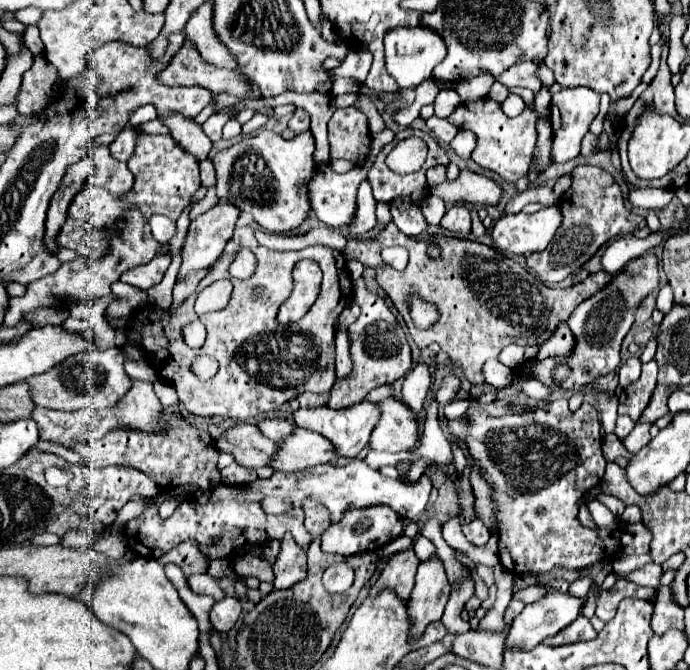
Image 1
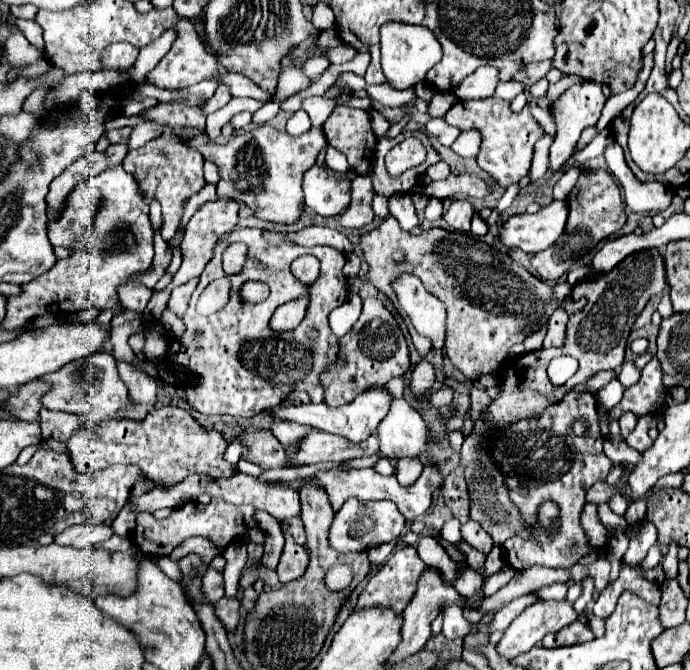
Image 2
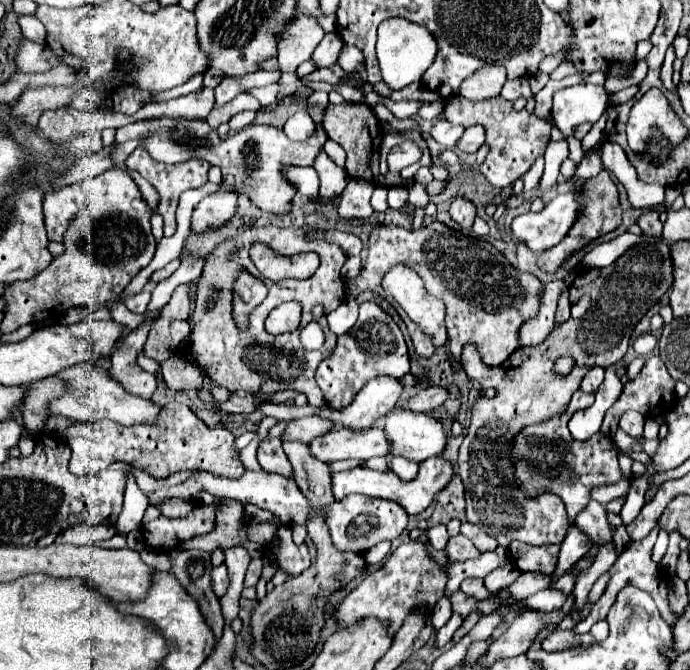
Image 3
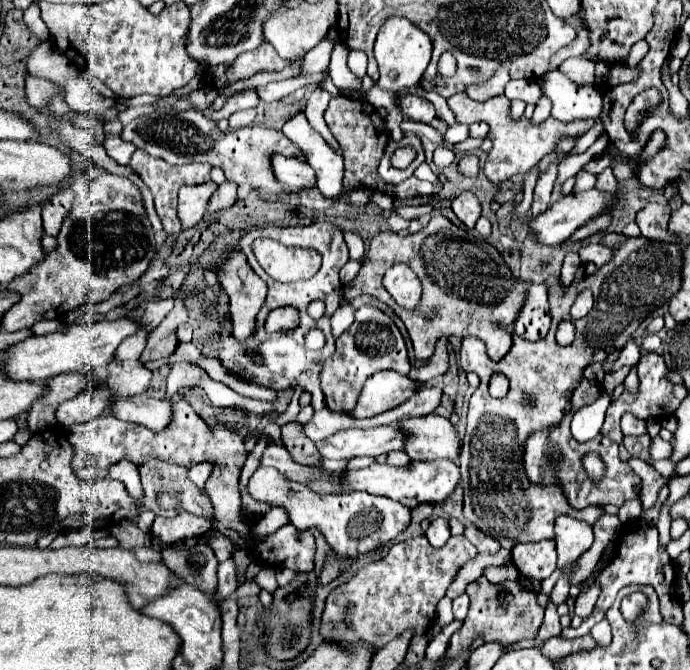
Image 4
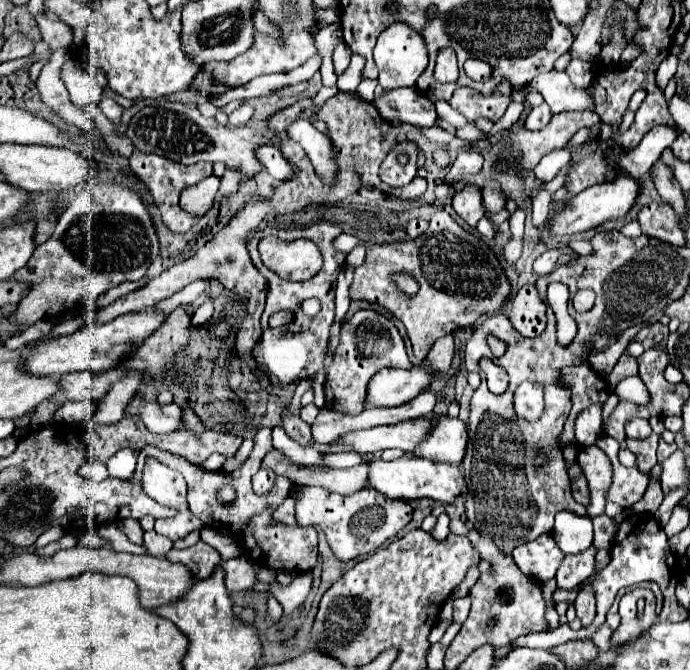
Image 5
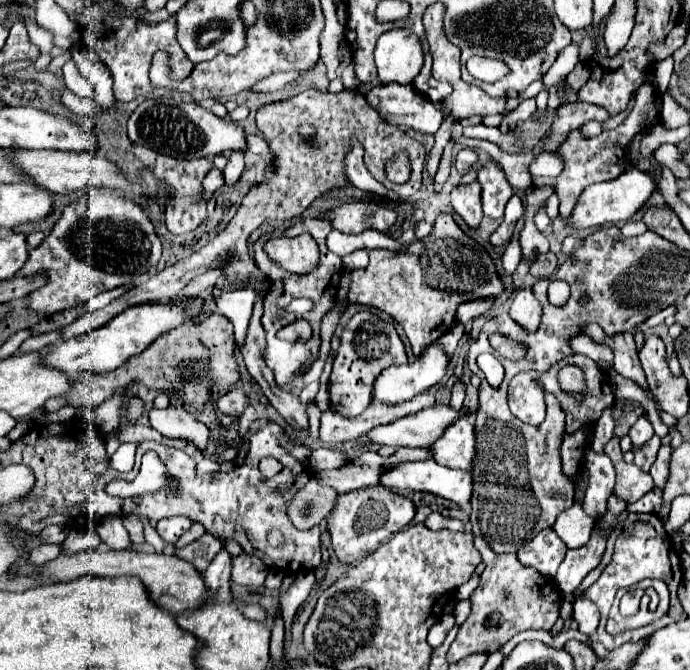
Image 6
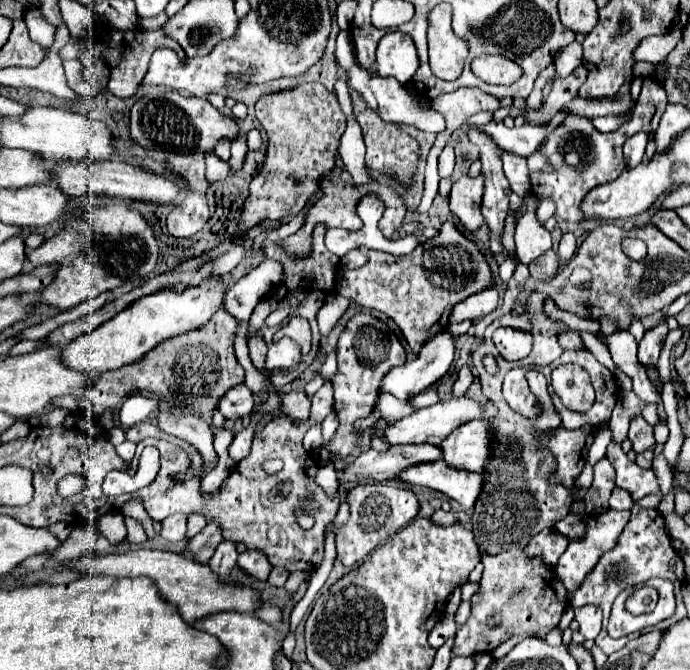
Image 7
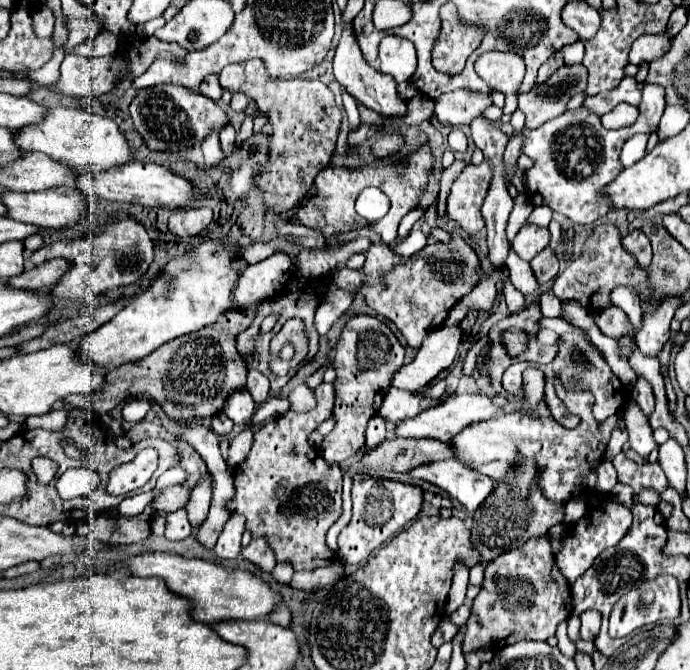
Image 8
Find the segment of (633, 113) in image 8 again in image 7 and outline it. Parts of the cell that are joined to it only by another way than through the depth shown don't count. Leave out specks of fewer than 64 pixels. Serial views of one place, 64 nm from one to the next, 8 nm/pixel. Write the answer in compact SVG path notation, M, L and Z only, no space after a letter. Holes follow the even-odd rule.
M620 112L616 116L604 116L604 118L594 118L592 124L596 130L600 132L614 132L618 130L622 124L626 124L632 118L632 112Z

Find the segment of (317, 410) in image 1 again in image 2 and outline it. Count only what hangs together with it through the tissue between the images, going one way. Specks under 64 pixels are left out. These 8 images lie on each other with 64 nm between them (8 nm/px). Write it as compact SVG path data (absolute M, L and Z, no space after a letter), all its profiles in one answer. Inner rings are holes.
M372 386L372 388L364 390L364 394L356 396L356 400L352 400L350 404L340 406L340 408L332 408L324 402L320 402L320 404L302 404L302 406L290 404L290 406L274 408L272 416L278 418L278 420L292 420L292 422L300 422L300 424L310 424L318 430L340 434L340 436L346 436L352 442L360 442L376 430L378 422L388 414L390 402L392 402L392 394L384 386Z

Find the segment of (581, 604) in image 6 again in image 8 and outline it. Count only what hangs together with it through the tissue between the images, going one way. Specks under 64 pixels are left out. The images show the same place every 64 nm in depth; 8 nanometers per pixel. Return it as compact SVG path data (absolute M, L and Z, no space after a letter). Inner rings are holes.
M584 612L580 616L582 620L582 628L580 628L580 636L584 640L594 640L596 632L600 630L600 614L598 612Z

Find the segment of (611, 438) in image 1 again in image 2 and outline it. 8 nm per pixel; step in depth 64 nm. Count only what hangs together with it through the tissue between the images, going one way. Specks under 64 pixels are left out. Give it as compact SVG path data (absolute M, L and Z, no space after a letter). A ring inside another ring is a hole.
M608 436L605 438L603 450L614 464L621 464L623 462L637 464L642 458L642 453L627 445L620 436Z

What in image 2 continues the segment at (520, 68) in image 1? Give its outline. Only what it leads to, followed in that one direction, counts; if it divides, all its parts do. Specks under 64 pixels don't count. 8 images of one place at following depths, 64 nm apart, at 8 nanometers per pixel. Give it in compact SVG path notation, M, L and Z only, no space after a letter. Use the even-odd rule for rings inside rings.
M552 60L532 62L532 64L528 64L522 72L518 72L512 80L518 80L518 82L522 82L526 88L530 88L534 82L538 82L542 76L546 76L546 72L552 68L550 62L552 62Z

